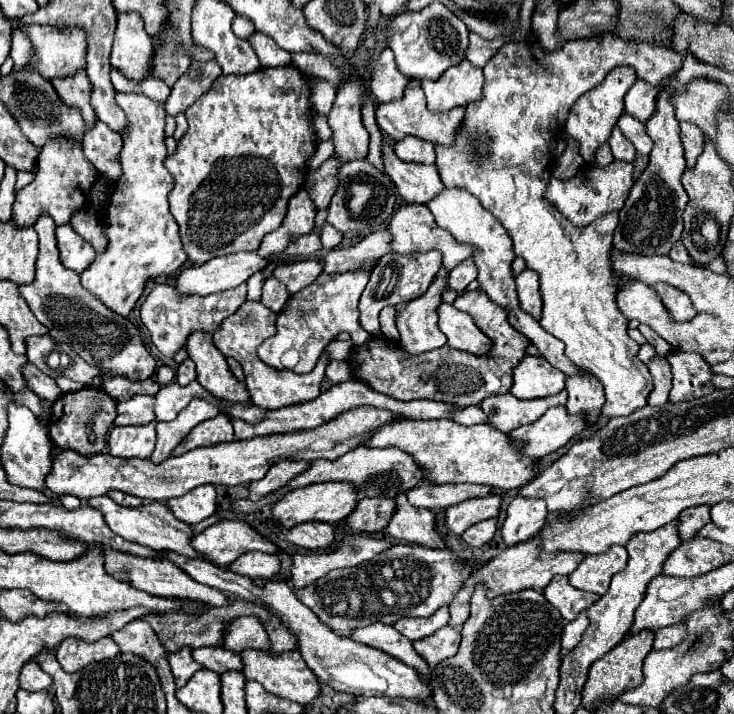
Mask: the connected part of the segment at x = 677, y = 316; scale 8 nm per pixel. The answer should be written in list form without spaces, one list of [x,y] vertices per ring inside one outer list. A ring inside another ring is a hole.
[[[653,284],[651,288],[655,288],[657,296],[665,304],[665,308],[671,312],[673,320],[685,322],[685,320],[691,320],[697,314],[689,296],[683,294],[679,288],[675,288],[671,284]]]

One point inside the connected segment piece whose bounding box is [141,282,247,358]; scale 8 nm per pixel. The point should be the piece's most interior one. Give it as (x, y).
(170, 317)

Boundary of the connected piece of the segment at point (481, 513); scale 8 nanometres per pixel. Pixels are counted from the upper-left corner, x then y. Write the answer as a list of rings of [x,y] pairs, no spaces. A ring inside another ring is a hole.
[[[491,492],[485,498],[473,498],[447,508],[447,528],[453,534],[461,534],[471,524],[477,524],[489,516],[497,518],[501,510],[501,500],[503,500],[501,492]]]

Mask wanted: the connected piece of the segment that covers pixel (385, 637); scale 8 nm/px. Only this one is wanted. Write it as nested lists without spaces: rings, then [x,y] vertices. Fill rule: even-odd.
[[[377,622],[377,624],[371,624],[367,628],[357,628],[351,634],[351,640],[361,642],[361,644],[371,646],[371,648],[377,648],[377,650],[383,650],[383,652],[391,654],[393,658],[405,662],[407,666],[413,666],[423,676],[431,674],[431,670],[427,668],[427,662],[415,652],[411,640],[407,640],[405,636],[395,632],[393,626]]]

